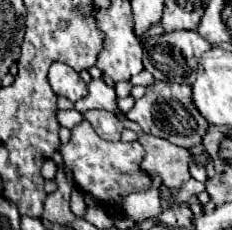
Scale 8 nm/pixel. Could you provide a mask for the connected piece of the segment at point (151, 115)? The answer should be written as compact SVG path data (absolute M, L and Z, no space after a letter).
M157 82L147 88L147 94L135 102L135 106L125 114L129 120L137 122L143 132L155 134L159 138L169 140L175 146L189 148L193 144L199 144L205 130L207 130L207 120L195 110L195 104L191 100L191 86L181 86L173 82Z

